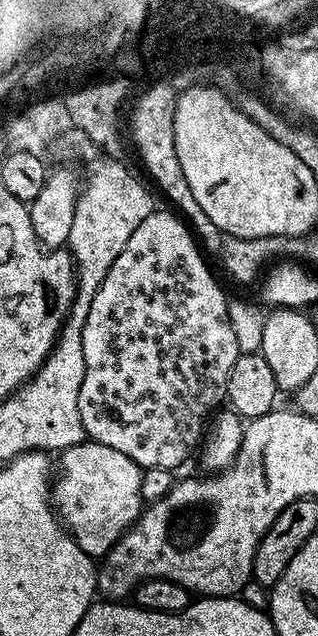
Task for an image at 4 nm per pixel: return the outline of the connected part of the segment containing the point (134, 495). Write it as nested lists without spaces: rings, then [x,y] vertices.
[[[91,439],[63,450],[59,457],[50,485],[56,515],[88,557],[103,559],[141,515],[142,470],[122,451]]]

